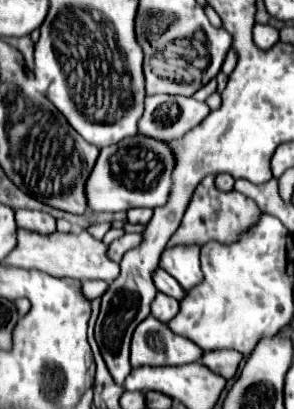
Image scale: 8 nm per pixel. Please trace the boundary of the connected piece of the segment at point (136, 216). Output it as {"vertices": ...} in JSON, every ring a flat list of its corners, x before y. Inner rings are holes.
{"vertices":[[131,208,127,212,127,220,131,224,147,224,151,220,151,214,153,214,153,210,149,210,149,208]]}

